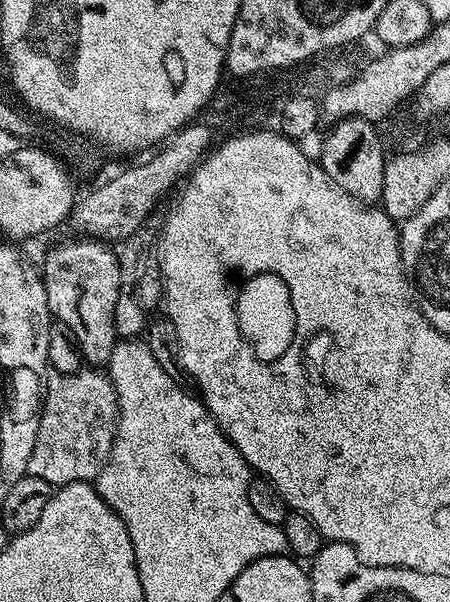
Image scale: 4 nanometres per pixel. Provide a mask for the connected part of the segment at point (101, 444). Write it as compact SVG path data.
M84 367L78 373L57 373L52 372L51 378L45 381L45 396L41 401L41 412L39 415L39 426L37 427L37 435L33 443L33 455L29 455L29 463L27 464L27 475L36 476L37 479L43 479L50 487L58 487L60 485L68 485L69 483L77 483L85 481L94 482L99 476L99 472L107 465L107 460L111 454L111 448L115 442L115 423L119 416L119 396L115 394L115 387L111 384L110 376L106 372L96 371L91 367Z

